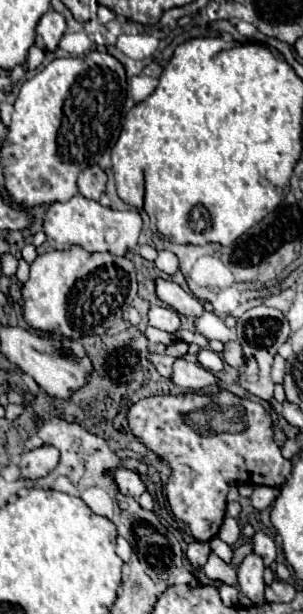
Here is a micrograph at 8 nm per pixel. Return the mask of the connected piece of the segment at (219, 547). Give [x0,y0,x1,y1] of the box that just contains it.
[211,538,233,562]

